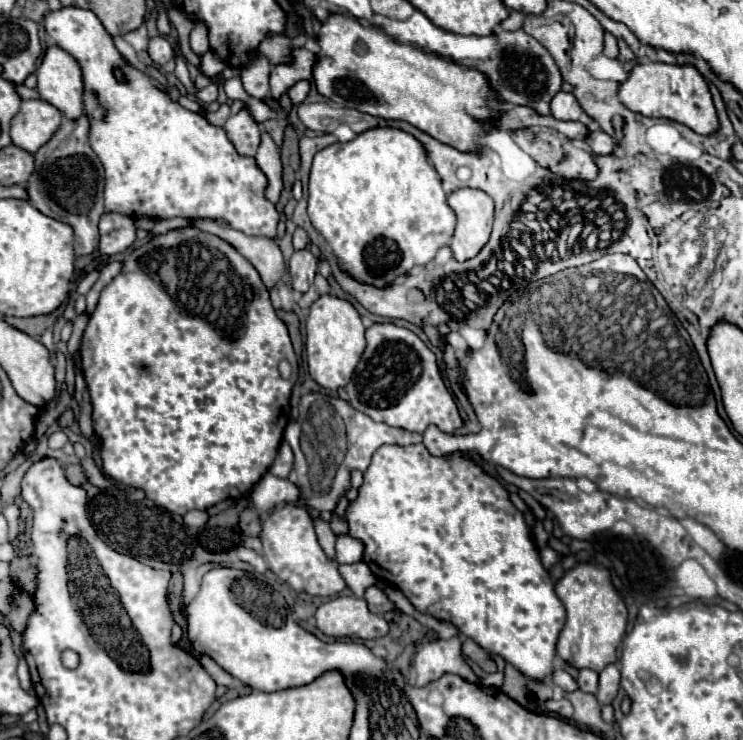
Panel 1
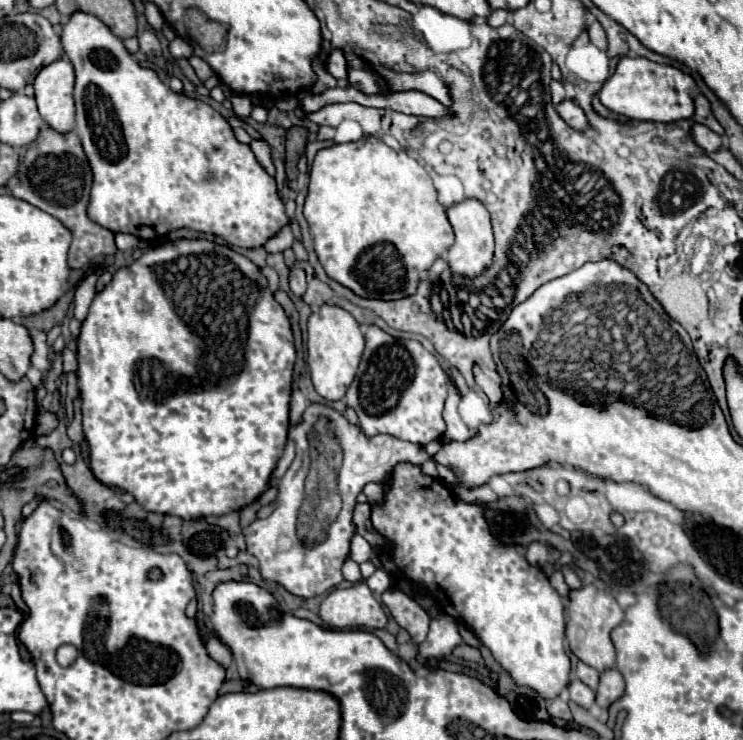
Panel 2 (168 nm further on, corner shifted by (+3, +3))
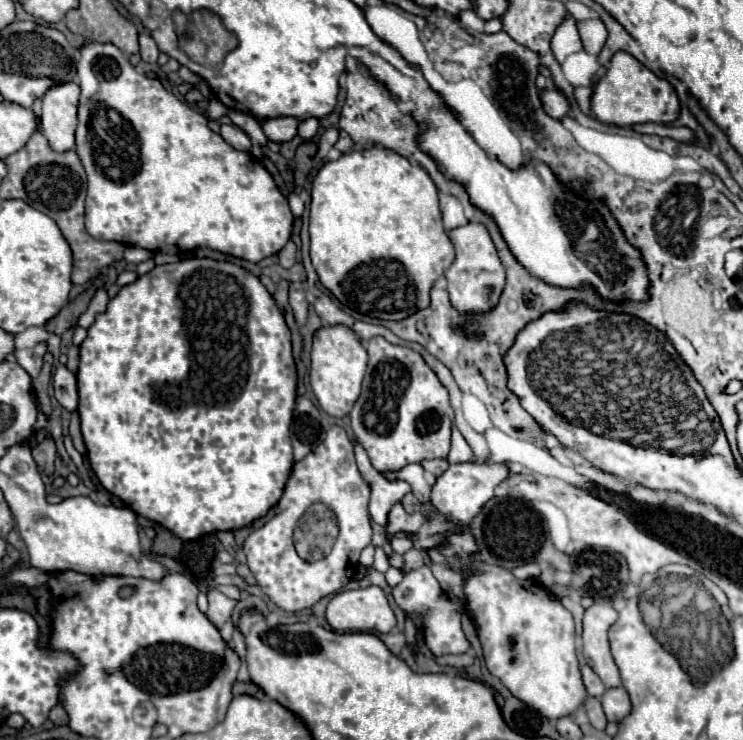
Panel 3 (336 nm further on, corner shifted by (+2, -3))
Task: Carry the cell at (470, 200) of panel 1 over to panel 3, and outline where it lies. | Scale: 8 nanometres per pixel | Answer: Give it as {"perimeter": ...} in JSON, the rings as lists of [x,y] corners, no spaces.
{"perimeter":[[[468,222],[466,226],[460,226],[450,232],[450,240],[456,248],[456,260],[446,270],[448,280],[448,294],[450,304],[458,310],[458,314],[486,314],[492,310],[504,290],[504,266],[496,254],[496,248],[490,240],[488,230],[480,222]]]}

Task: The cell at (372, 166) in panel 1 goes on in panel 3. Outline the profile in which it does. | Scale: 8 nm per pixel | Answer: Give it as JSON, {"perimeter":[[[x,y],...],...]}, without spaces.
{"perimeter":[[[380,146],[366,148],[366,150],[352,150],[348,154],[342,154],[334,162],[326,162],[312,182],[310,256],[312,256],[312,264],[314,264],[314,270],[316,270],[322,286],[328,288],[344,306],[348,306],[360,314],[366,314],[370,318],[380,318],[380,320],[404,320],[404,318],[412,316],[416,310],[428,308],[430,306],[430,288],[444,274],[444,270],[454,262],[454,246],[442,228],[438,190],[436,190],[432,178],[428,176],[428,172],[422,166],[412,166],[404,156],[400,156],[392,150],[380,148]]]}

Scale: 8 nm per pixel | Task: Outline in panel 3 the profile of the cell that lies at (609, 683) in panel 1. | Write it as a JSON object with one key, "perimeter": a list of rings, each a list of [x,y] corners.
{"perimeter":[[[608,688],[602,696],[602,708],[610,722],[620,722],[632,710],[628,692],[624,688]]]}

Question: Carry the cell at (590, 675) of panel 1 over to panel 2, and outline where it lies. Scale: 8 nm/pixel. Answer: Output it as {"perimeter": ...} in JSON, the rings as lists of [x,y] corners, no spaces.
{"perimeter":[[[579,662],[579,664],[577,664],[575,676],[577,676],[581,682],[585,682],[591,690],[595,690],[595,688],[597,688],[597,684],[599,684],[599,672],[597,672],[595,668],[591,668],[591,666],[587,666],[587,664],[583,664],[583,662]]]}

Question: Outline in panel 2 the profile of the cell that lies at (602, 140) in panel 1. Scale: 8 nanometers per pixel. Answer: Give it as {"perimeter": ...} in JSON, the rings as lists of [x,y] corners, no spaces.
{"perimeter":[[[571,100],[561,102],[561,104],[557,106],[557,112],[559,112],[559,116],[561,116],[573,130],[585,132],[585,130],[589,128],[589,122],[587,122],[585,112],[583,112],[577,104],[573,104]]]}

